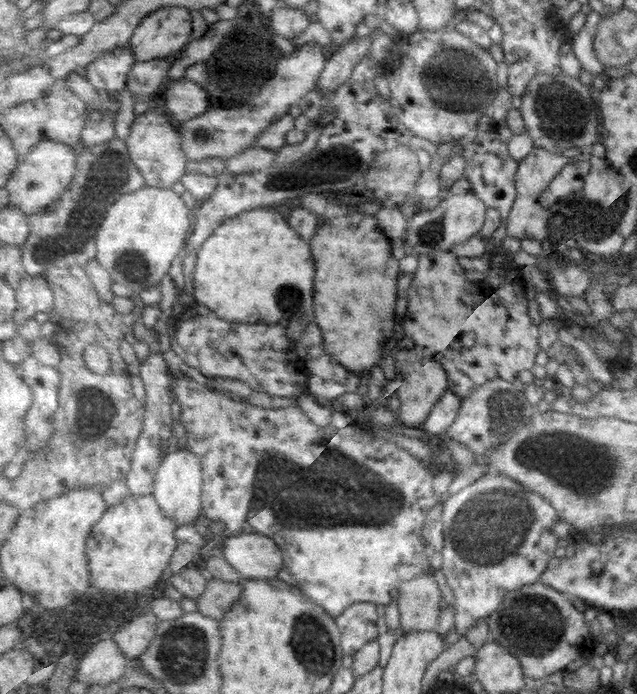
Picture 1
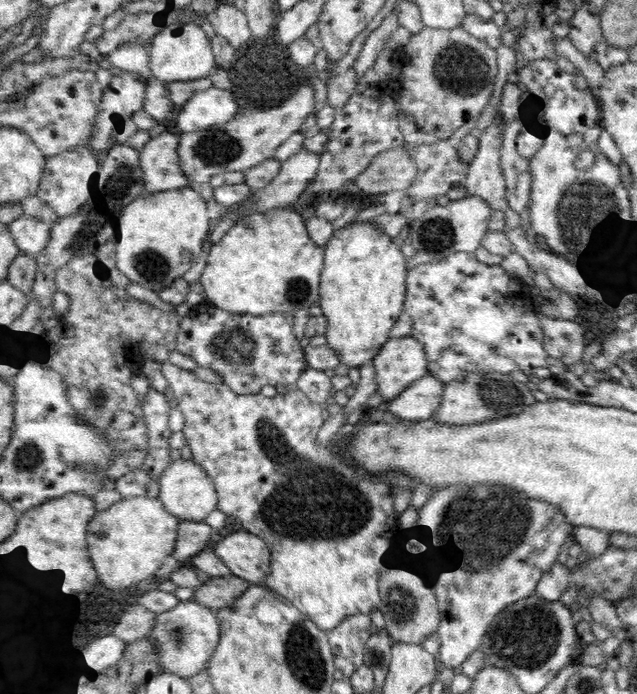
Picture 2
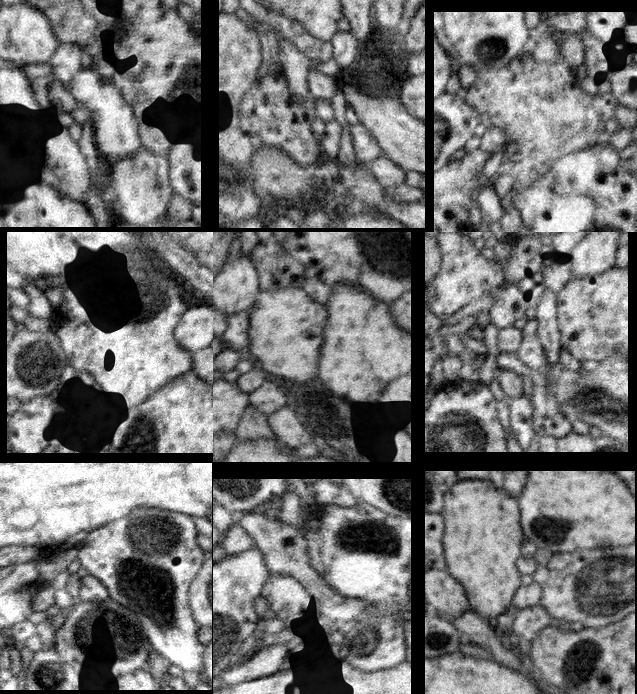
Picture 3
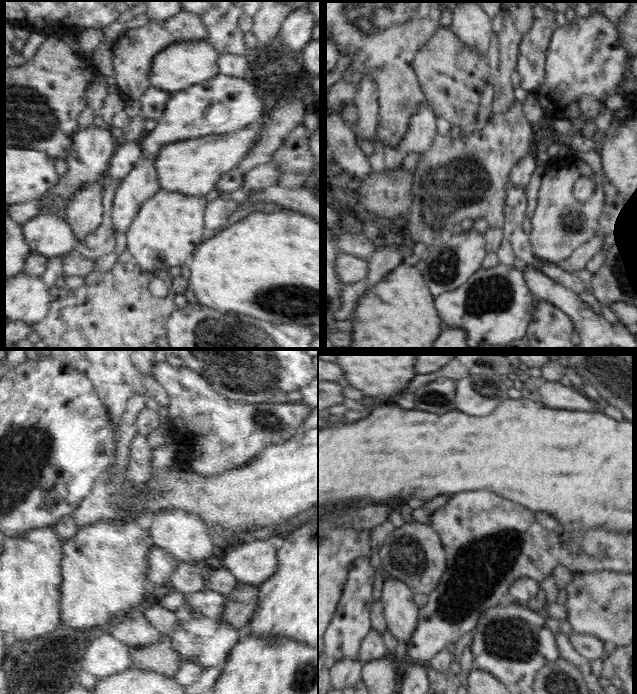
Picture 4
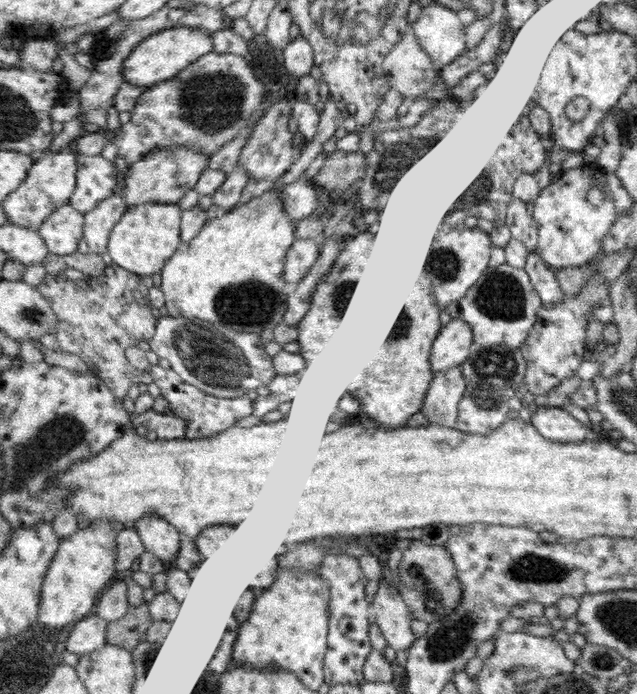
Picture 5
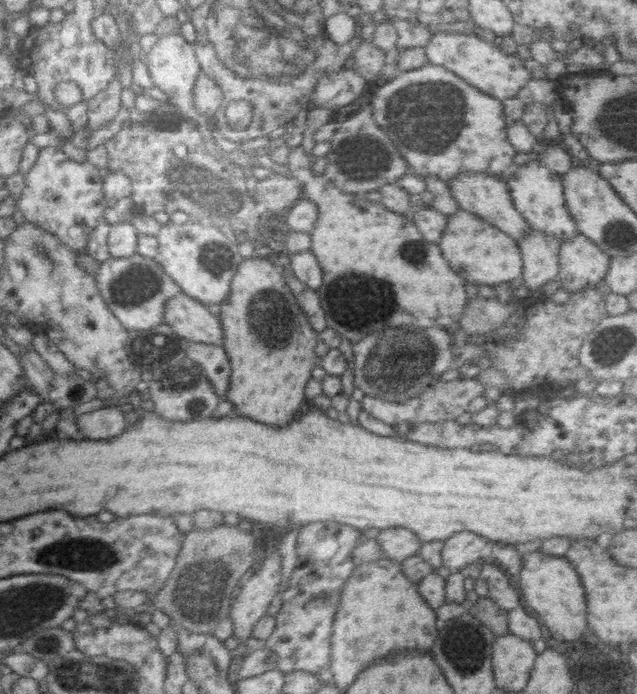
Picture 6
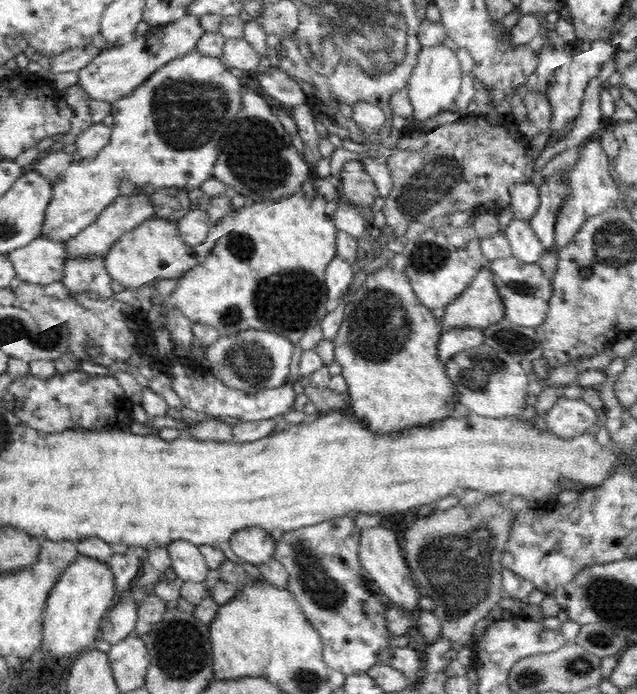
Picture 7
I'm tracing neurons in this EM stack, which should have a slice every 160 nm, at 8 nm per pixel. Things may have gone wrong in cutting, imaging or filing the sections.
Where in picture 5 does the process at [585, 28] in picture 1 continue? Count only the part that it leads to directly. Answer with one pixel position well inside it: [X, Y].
[598, 67]

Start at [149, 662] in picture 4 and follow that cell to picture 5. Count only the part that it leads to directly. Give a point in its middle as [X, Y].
[130, 632]

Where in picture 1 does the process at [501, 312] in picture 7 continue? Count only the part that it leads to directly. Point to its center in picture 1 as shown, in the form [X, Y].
[423, 390]

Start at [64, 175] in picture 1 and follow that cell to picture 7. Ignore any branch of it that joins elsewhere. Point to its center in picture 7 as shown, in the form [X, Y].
[43, 263]

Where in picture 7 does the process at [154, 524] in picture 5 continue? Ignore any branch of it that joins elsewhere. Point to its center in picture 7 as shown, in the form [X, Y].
[188, 561]

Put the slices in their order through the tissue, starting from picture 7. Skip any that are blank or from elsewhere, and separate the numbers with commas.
7, 6, 5, 4, 3, 2, 1

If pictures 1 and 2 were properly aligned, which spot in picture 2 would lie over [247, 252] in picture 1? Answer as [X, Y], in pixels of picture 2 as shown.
[263, 250]

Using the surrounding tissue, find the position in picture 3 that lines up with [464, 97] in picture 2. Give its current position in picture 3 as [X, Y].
[575, 332]

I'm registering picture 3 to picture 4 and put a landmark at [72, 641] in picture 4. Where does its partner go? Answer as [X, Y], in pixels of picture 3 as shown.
[315, 407]

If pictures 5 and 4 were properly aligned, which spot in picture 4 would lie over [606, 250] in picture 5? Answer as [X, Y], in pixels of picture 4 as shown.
[592, 240]

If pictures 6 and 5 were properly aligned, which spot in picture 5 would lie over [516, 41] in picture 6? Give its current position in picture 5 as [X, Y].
[106, 38]

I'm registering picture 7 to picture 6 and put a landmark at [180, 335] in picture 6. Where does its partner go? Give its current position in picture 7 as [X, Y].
[480, 331]

